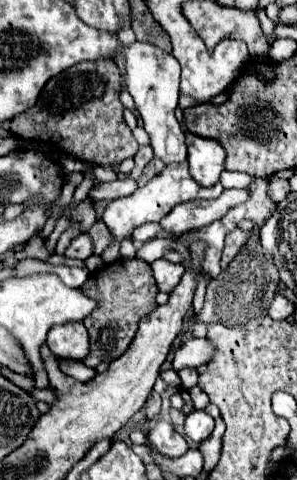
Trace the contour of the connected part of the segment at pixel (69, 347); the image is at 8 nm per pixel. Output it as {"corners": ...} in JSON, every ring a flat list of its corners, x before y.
{"corners":[[70,323,50,329,46,345,58,359,82,361,90,353,88,331,82,323]]}

